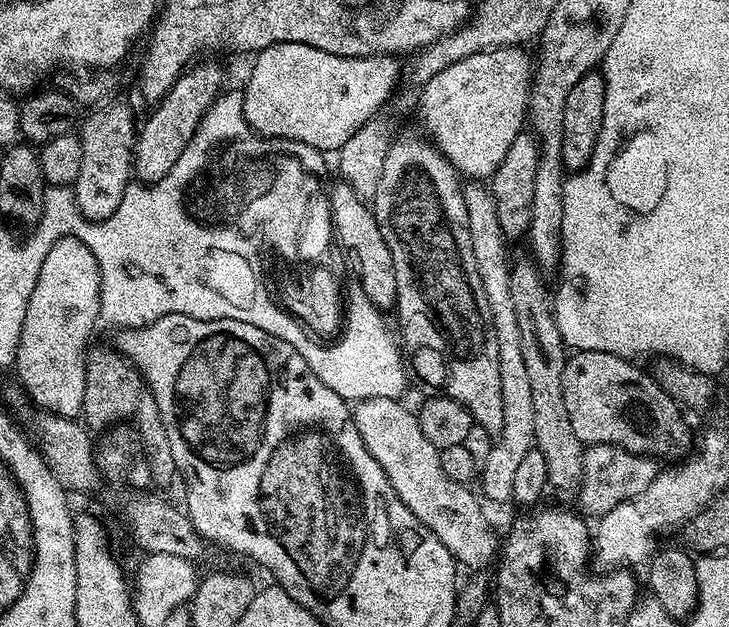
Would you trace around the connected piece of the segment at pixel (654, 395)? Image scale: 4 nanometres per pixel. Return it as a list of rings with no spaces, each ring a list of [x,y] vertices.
[[[576,350],[567,357],[562,394],[574,433],[584,446],[612,444],[639,456],[670,462],[687,457],[694,444],[694,432],[684,421],[681,405],[649,373],[647,376],[635,366],[631,359],[613,353]]]

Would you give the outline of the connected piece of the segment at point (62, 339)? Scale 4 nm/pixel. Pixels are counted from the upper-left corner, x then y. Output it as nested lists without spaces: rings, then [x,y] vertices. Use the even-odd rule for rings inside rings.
[[[63,236],[46,254],[46,262],[42,262],[42,270],[38,274],[38,282],[34,286],[34,294],[30,294],[30,302],[26,306],[24,329],[20,335],[20,345],[16,355],[14,372],[20,375],[24,383],[23,391],[33,396],[41,409],[51,410],[59,416],[81,415],[84,407],[84,357],[90,347],[88,335],[95,330],[100,320],[100,271],[98,262],[90,250],[76,236]]]

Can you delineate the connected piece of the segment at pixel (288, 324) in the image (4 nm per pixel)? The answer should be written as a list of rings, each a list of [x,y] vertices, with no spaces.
[[[358,289],[353,297],[357,303],[352,332],[348,332],[348,340],[344,340],[344,344],[340,344],[336,352],[324,352],[324,348],[312,348],[312,344],[308,344],[308,340],[304,340],[304,336],[292,325],[292,320],[284,320],[284,316],[280,316],[278,311],[265,315],[259,321],[259,325],[262,330],[274,334],[274,338],[290,342],[290,346],[294,346],[294,350],[298,350],[298,354],[306,358],[310,370],[314,370],[314,374],[318,374],[318,378],[326,382],[326,386],[330,386],[330,390],[334,390],[334,394],[338,394],[344,400],[371,402],[383,396],[388,401],[403,397],[409,373],[406,371],[405,357],[404,360],[400,357],[402,348],[397,337],[393,329],[392,332],[388,329],[388,324],[384,321],[385,313],[375,308],[363,291]]]

